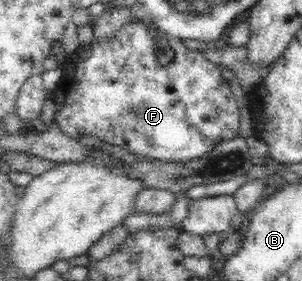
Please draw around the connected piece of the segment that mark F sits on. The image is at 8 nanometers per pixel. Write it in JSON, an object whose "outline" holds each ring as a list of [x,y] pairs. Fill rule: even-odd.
{"outline":[[[143,18],[127,20],[122,24],[121,29],[119,29],[113,37],[103,38],[102,40],[93,38],[91,43],[87,43],[87,45],[81,44],[77,47],[75,53],[66,59],[63,77],[55,89],[55,113],[52,119],[65,137],[74,139],[75,141],[85,139],[85,137],[93,137],[93,139],[99,139],[99,141],[103,141],[103,143],[119,145],[119,147],[123,147],[127,153],[137,155],[137,157],[149,157],[149,159],[159,161],[178,162],[189,161],[190,159],[199,157],[206,151],[211,151],[220,141],[233,139],[239,135],[239,108],[237,108],[237,103],[231,93],[229,81],[223,78],[221,70],[219,70],[219,65],[209,61],[209,58],[205,57],[205,51],[185,48],[181,38],[175,35],[168,35],[168,33],[162,31],[162,29],[154,27],[151,22],[145,22]],[[160,39],[168,41],[169,47],[171,47],[175,53],[175,57],[173,57],[171,63],[166,65],[162,65],[158,62],[154,52],[154,47],[159,43]]]}

